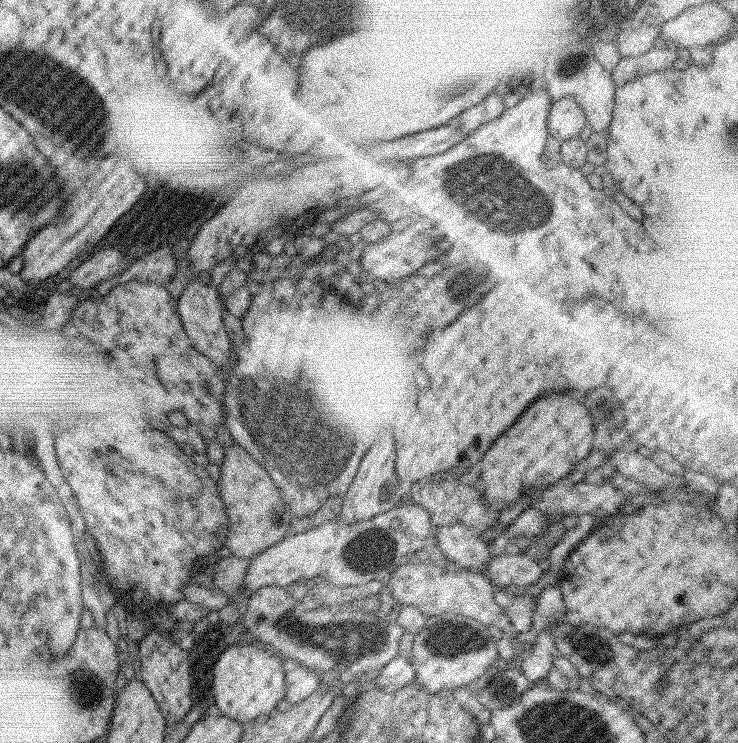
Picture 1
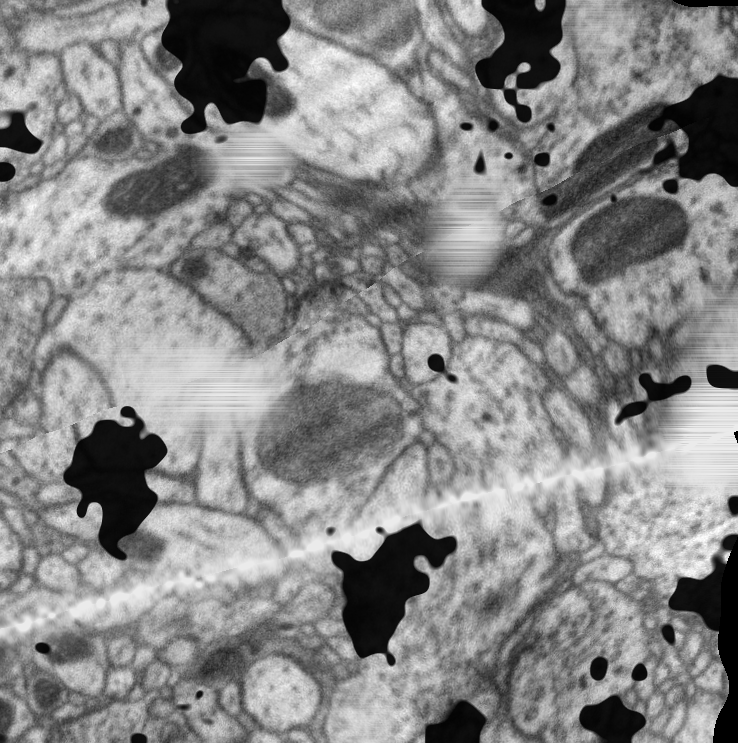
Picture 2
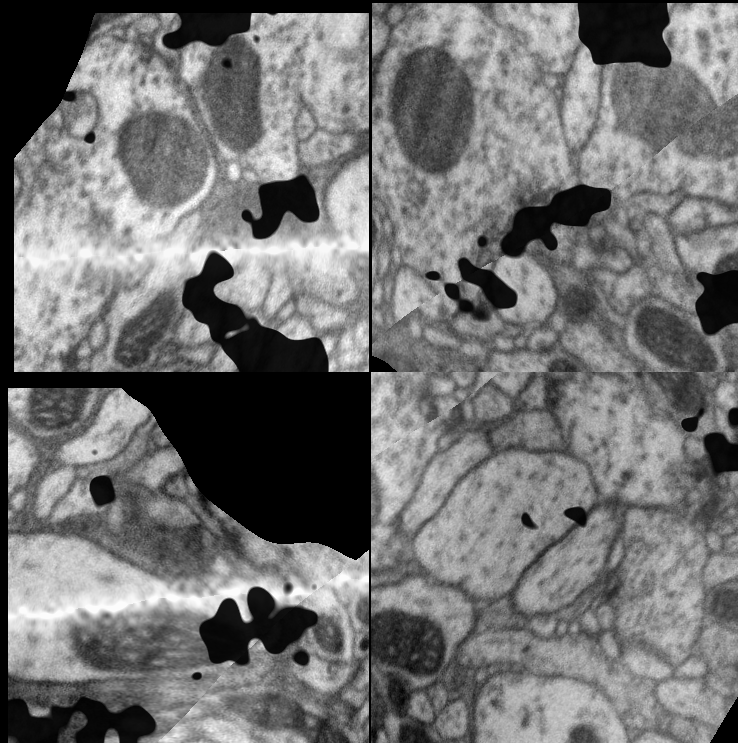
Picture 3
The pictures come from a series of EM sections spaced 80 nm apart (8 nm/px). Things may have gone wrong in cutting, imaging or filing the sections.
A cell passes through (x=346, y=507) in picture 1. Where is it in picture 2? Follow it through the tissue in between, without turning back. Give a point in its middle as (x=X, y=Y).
(x=217, y=485)

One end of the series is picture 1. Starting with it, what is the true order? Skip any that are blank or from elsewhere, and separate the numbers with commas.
1, 2, 3

